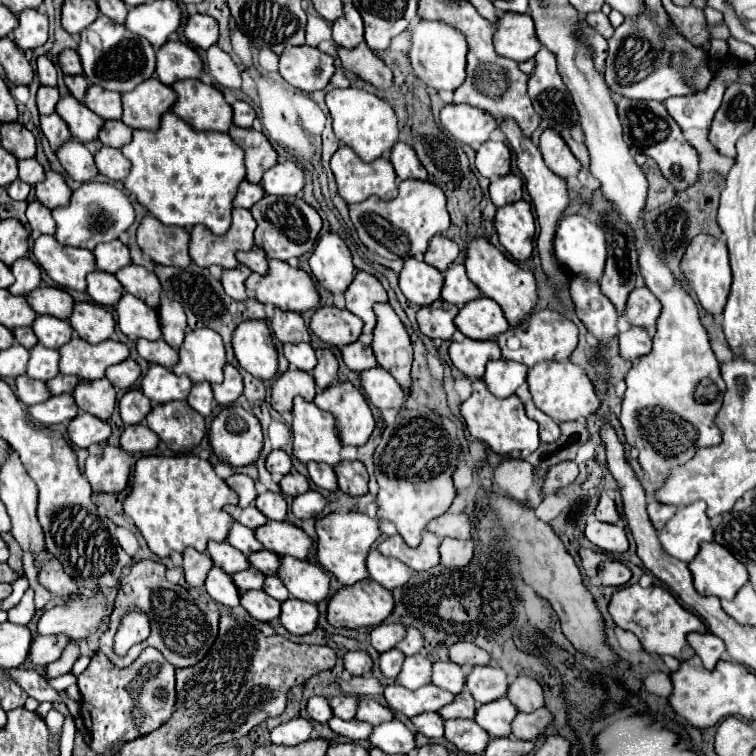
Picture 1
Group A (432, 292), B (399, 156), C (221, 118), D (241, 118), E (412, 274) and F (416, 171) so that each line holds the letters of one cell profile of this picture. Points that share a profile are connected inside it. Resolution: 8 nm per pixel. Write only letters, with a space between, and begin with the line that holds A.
A E
B F
C
D

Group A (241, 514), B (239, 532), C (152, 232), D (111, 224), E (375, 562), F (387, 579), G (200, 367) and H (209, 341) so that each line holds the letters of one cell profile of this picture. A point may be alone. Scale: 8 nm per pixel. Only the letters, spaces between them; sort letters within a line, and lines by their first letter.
A
B
C
D
E F
G H

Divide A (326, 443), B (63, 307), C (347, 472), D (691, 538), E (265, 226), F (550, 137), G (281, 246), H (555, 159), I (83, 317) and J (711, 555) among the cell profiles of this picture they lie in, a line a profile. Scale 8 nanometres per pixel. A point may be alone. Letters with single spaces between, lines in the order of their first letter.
A
B
C
D
E G
F H
I
J

